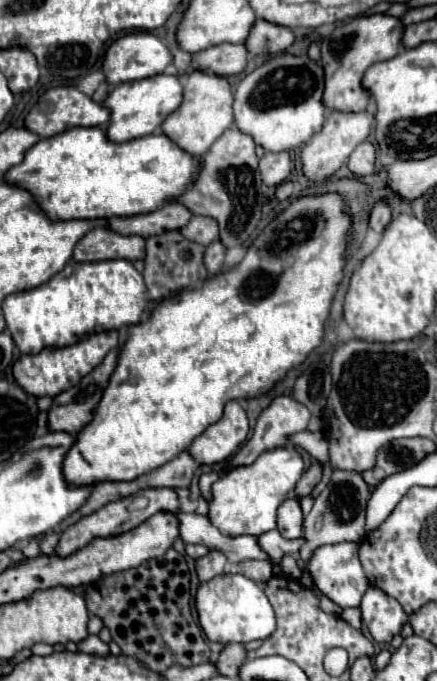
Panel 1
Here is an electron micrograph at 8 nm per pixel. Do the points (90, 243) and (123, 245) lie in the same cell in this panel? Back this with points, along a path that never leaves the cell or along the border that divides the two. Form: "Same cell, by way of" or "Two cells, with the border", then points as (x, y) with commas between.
Same cell, by way of (106, 235)

